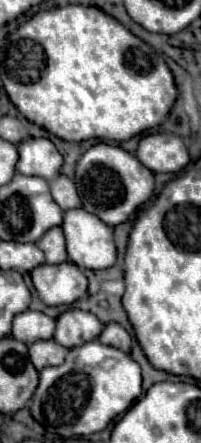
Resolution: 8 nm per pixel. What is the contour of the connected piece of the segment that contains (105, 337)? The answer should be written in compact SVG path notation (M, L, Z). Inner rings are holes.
M107 324L97 340L99 340L101 344L119 348L119 350L123 350L123 352L129 352L129 350L131 350L131 336L129 336L127 330L125 330L123 326L119 326L119 324Z

